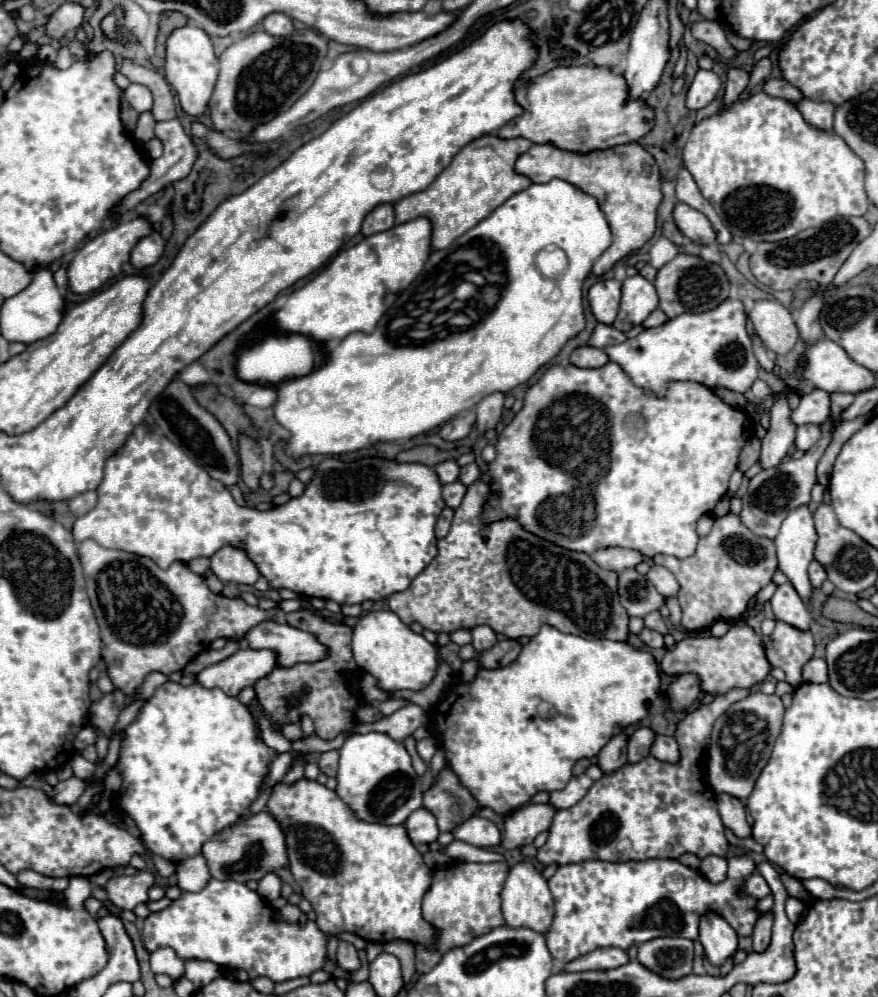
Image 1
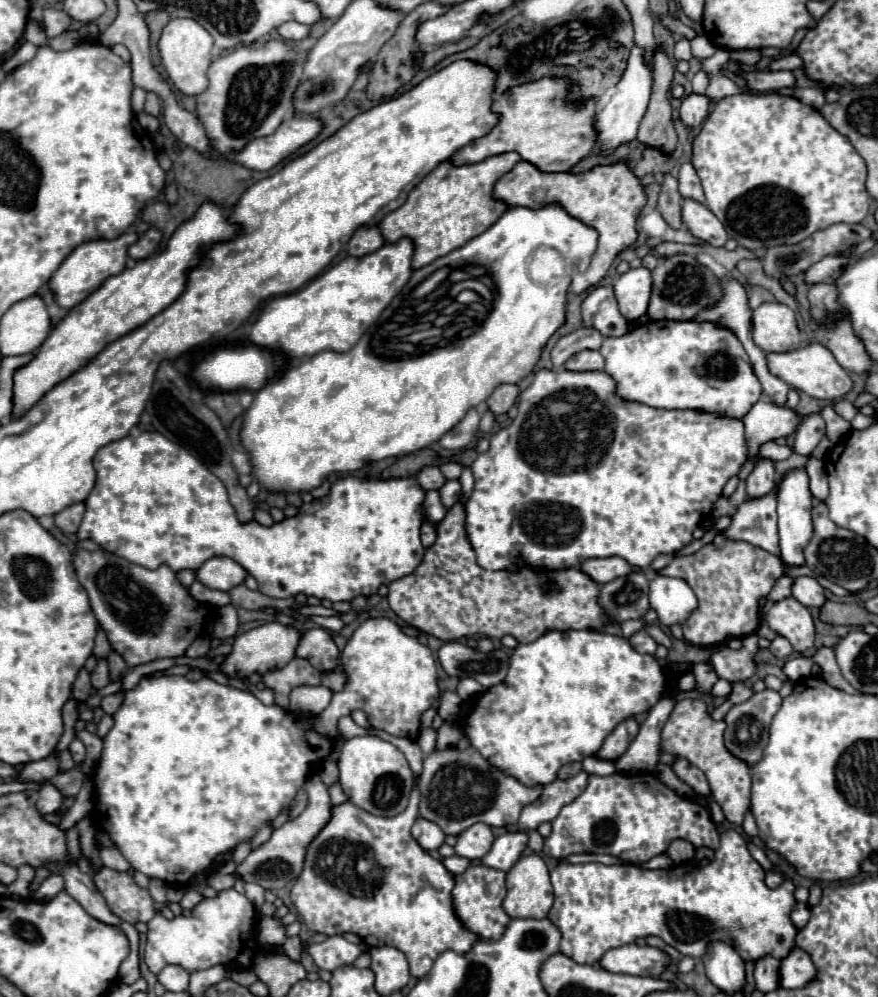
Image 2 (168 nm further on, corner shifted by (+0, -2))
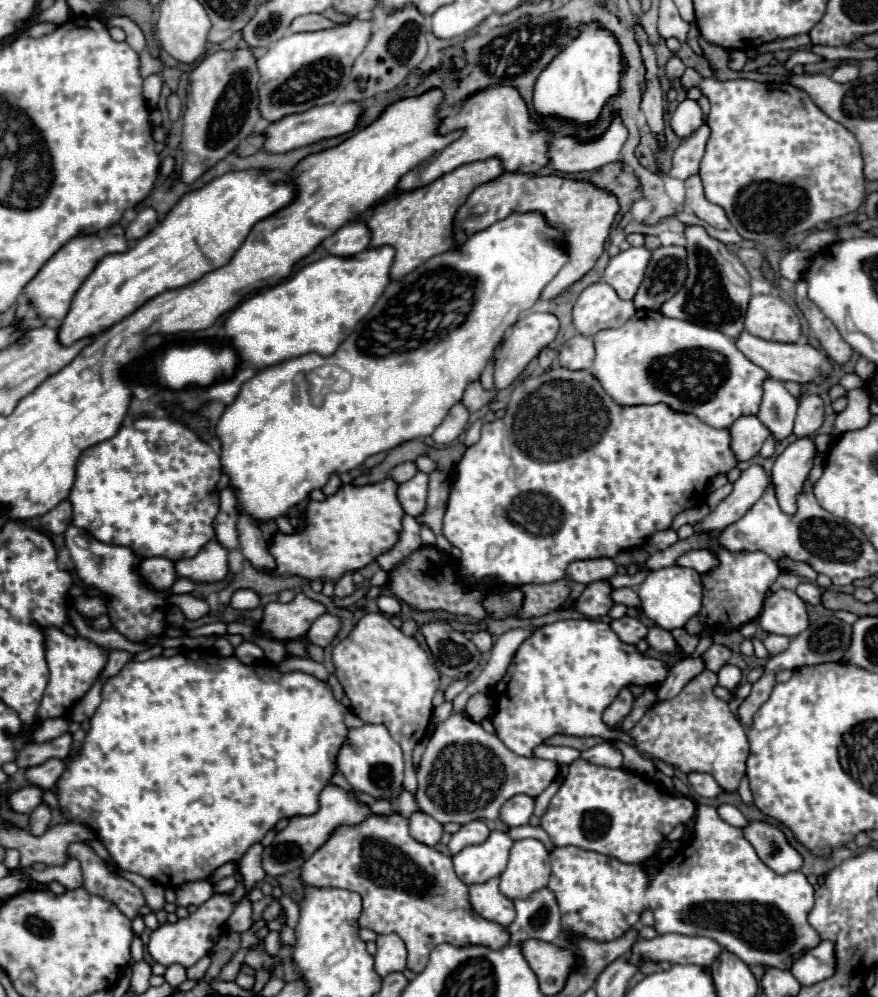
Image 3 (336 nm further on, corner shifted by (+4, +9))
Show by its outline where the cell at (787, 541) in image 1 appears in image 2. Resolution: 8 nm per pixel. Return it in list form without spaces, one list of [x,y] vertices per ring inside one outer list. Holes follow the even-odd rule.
[[[791,469],[787,477],[779,485],[777,495],[777,513],[779,513],[779,547],[781,547],[781,561],[789,567],[805,565],[803,549],[809,545],[813,537],[813,523],[811,523],[811,491],[809,479],[805,469]]]

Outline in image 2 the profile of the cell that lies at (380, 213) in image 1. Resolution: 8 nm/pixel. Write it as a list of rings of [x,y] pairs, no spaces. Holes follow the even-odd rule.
[[[359,227],[353,233],[353,239],[347,243],[347,253],[353,257],[361,257],[371,251],[377,251],[381,245],[385,245],[385,239],[379,227]]]

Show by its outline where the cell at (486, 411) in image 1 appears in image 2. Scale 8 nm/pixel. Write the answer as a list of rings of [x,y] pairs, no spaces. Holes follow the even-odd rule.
[[[501,385],[487,399],[487,407],[497,417],[497,415],[509,411],[509,407],[517,401],[517,395],[519,395],[519,387],[517,385]]]

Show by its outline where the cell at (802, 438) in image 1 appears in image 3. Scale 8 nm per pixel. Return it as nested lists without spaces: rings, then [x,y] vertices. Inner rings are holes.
[[[809,394],[801,398],[797,420],[795,420],[795,436],[813,436],[823,424],[823,400],[817,394]]]

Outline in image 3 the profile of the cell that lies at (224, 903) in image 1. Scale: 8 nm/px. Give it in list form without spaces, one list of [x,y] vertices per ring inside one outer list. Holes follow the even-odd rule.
[[[237,886],[231,894],[213,894],[213,898],[209,898],[205,904],[201,904],[189,918],[183,918],[177,924],[163,924],[157,930],[153,930],[149,946],[147,946],[153,960],[163,966],[171,966],[171,964],[181,964],[183,968],[193,966],[197,960],[201,960],[203,956],[209,954],[213,944],[219,940],[219,936],[225,930],[225,920],[229,918],[235,904],[243,896],[245,896],[243,886]]]

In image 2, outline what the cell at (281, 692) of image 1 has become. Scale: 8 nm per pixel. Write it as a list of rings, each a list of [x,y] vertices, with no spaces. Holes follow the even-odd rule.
[[[291,659],[283,669],[271,671],[263,675],[263,683],[267,689],[275,693],[275,703],[289,711],[289,695],[295,687],[317,687],[321,685],[321,671],[317,671],[309,661],[305,659]]]

